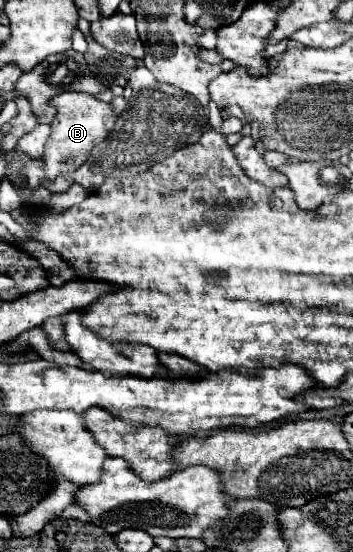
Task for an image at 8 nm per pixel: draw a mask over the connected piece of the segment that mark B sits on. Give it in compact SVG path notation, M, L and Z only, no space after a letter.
M64 91L64 93L58 93L50 103L56 105L56 109L58 109L58 113L52 121L52 135L50 135L50 139L46 143L46 151L44 151L46 177L52 181L60 173L78 169L88 159L88 153L112 133L112 127L116 125L118 115L114 113L112 103L100 101L90 93Z

